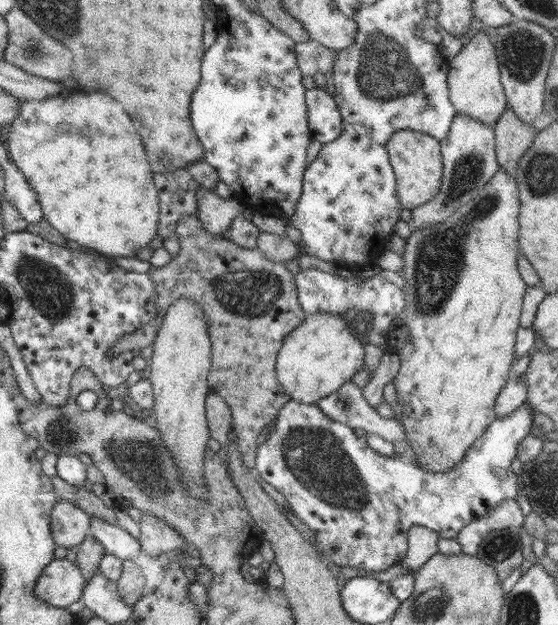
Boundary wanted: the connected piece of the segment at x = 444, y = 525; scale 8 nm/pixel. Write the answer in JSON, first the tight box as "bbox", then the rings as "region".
{"bbox":[255,401,532,571],"region":[[[288,401],[282,409],[280,409],[280,412],[278,413],[278,416],[276,419],[276,425],[274,427],[271,427],[269,429],[267,439],[258,447],[257,455],[255,458],[255,469],[256,469],[256,475],[262,477],[264,481],[267,481],[272,485],[272,487],[275,487],[284,497],[286,497],[286,501],[288,501],[289,509],[292,511],[294,516],[296,516],[298,519],[301,519],[312,531],[314,531],[314,539],[316,539],[316,543],[318,546],[316,546],[314,543],[311,543],[314,547],[316,547],[316,551],[319,553],[320,557],[322,557],[322,560],[326,562],[333,570],[336,568],[341,567],[356,567],[356,569],[366,569],[366,571],[384,571],[388,567],[392,567],[392,565],[397,565],[401,559],[404,559],[404,556],[407,552],[407,533],[409,532],[409,529],[412,526],[422,526],[426,527],[428,529],[436,531],[436,533],[439,535],[440,538],[446,538],[446,539],[455,539],[455,535],[463,528],[466,527],[470,522],[472,521],[478,521],[482,520],[483,518],[486,518],[487,515],[492,511],[492,509],[496,508],[498,503],[501,501],[507,500],[507,499],[516,499],[518,495],[520,495],[520,482],[518,481],[518,476],[511,470],[512,462],[514,461],[514,458],[517,457],[517,450],[520,446],[520,443],[522,440],[524,440],[528,434],[530,434],[530,427],[532,427],[532,411],[530,411],[530,406],[528,406],[526,403],[520,407],[520,409],[516,409],[514,413],[510,413],[510,415],[506,415],[504,419],[496,419],[490,425],[486,428],[485,433],[472,444],[471,448],[466,451],[466,455],[464,456],[464,459],[454,468],[450,471],[447,471],[446,473],[432,473],[430,471],[424,471],[423,469],[420,469],[417,465],[413,465],[410,462],[404,462],[399,457],[393,457],[393,456],[384,456],[380,455],[380,453],[377,453],[376,451],[373,451],[370,447],[367,445],[367,441],[364,439],[362,433],[357,432],[356,430],[353,430],[351,427],[348,427],[348,425],[337,423],[336,421],[333,421],[332,419],[329,419],[322,411],[317,407],[317,405],[306,405],[306,403],[298,403],[298,401]]]}

